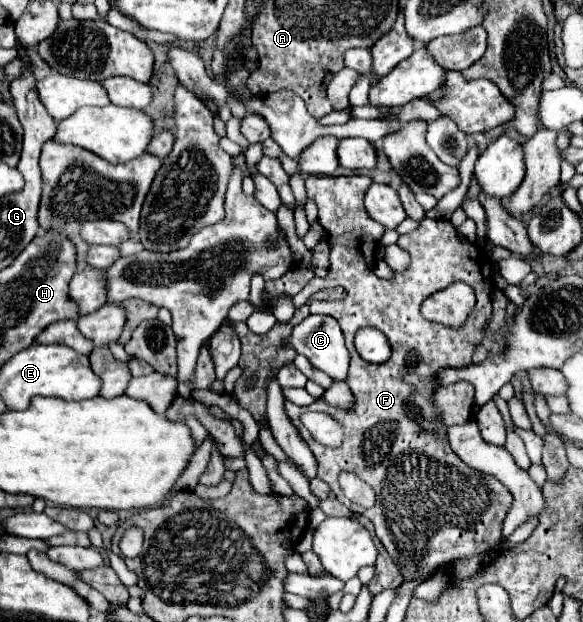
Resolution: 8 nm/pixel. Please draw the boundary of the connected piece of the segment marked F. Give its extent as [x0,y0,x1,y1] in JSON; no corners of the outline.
[286,176,512,580]

